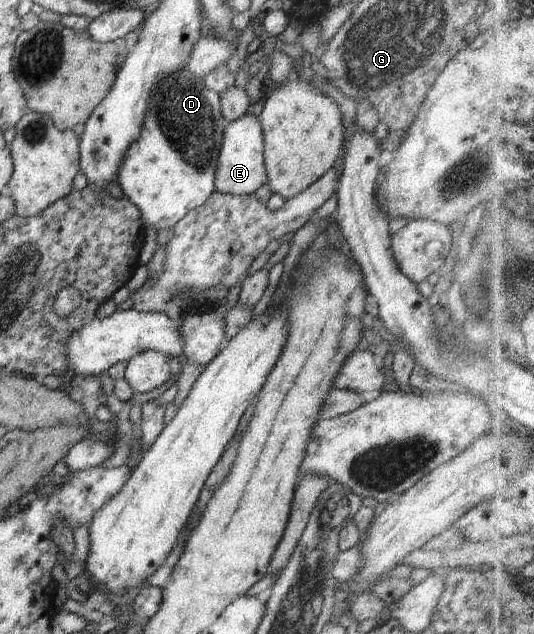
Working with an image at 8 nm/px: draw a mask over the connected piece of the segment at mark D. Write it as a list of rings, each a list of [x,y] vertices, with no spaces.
[[[187,68],[176,71],[174,75],[164,77],[164,79],[156,85],[153,96],[150,97],[148,103],[150,103],[150,107],[148,107],[148,111],[146,111],[146,115],[144,115],[144,127],[142,127],[142,133],[140,133],[140,137],[136,139],[136,142],[132,143],[132,145],[128,147],[128,151],[126,151],[124,159],[122,159],[122,165],[120,165],[120,169],[118,169],[118,176],[116,180],[118,184],[120,184],[124,196],[133,205],[136,205],[136,207],[140,209],[144,233],[148,227],[154,227],[157,231],[160,229],[172,229],[172,227],[174,227],[174,225],[176,225],[176,223],[178,223],[183,216],[186,216],[190,211],[193,211],[194,209],[200,207],[200,205],[203,205],[208,200],[208,197],[212,195],[215,191],[214,175],[216,174],[216,169],[218,168],[218,159],[221,155],[223,147],[224,129],[229,123],[221,113],[220,94],[206,89],[203,79],[196,79],[196,77],[192,77]]]

